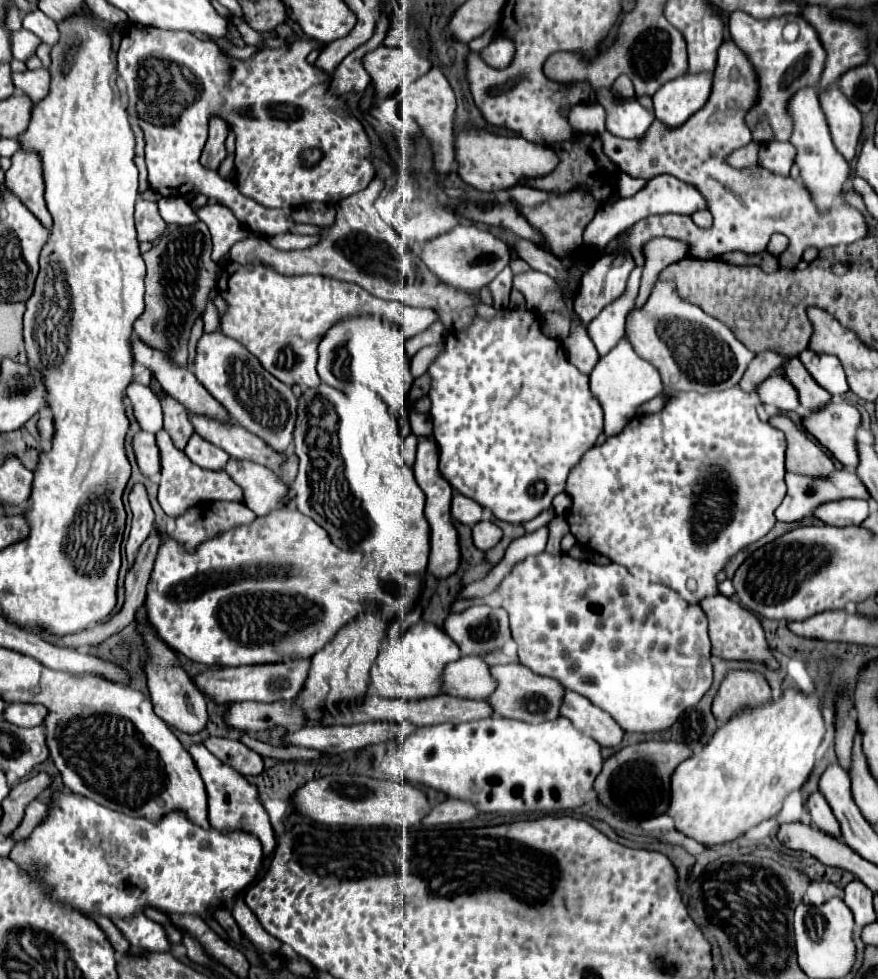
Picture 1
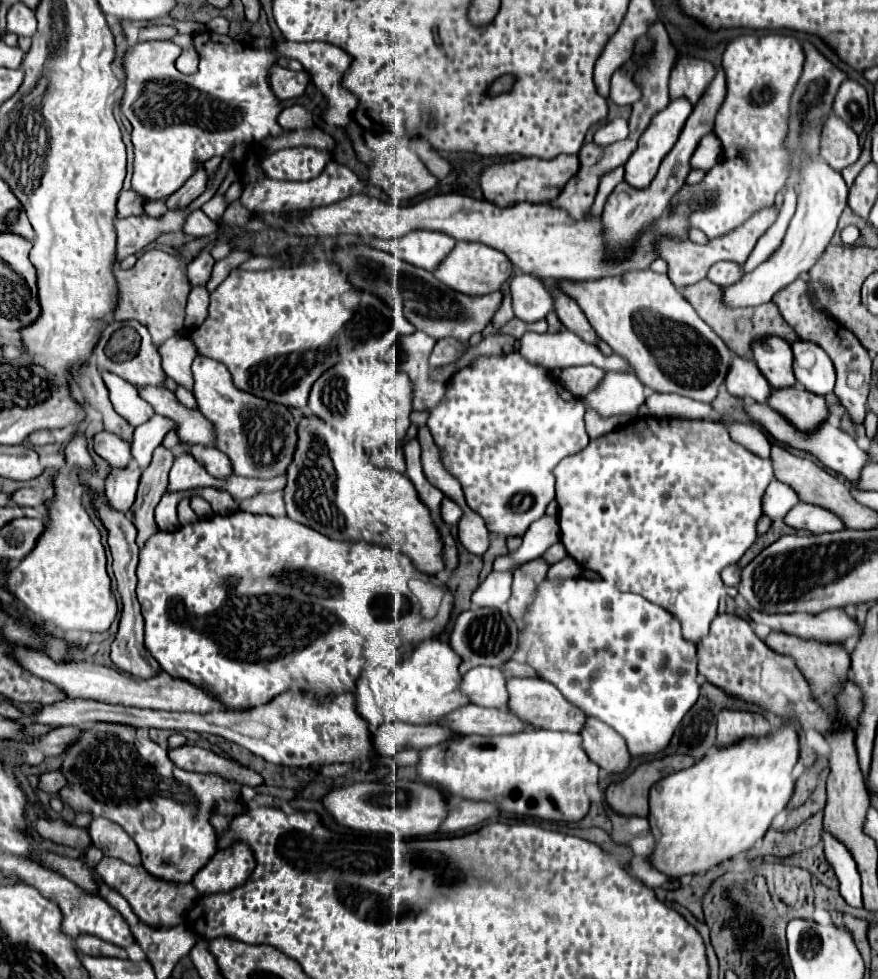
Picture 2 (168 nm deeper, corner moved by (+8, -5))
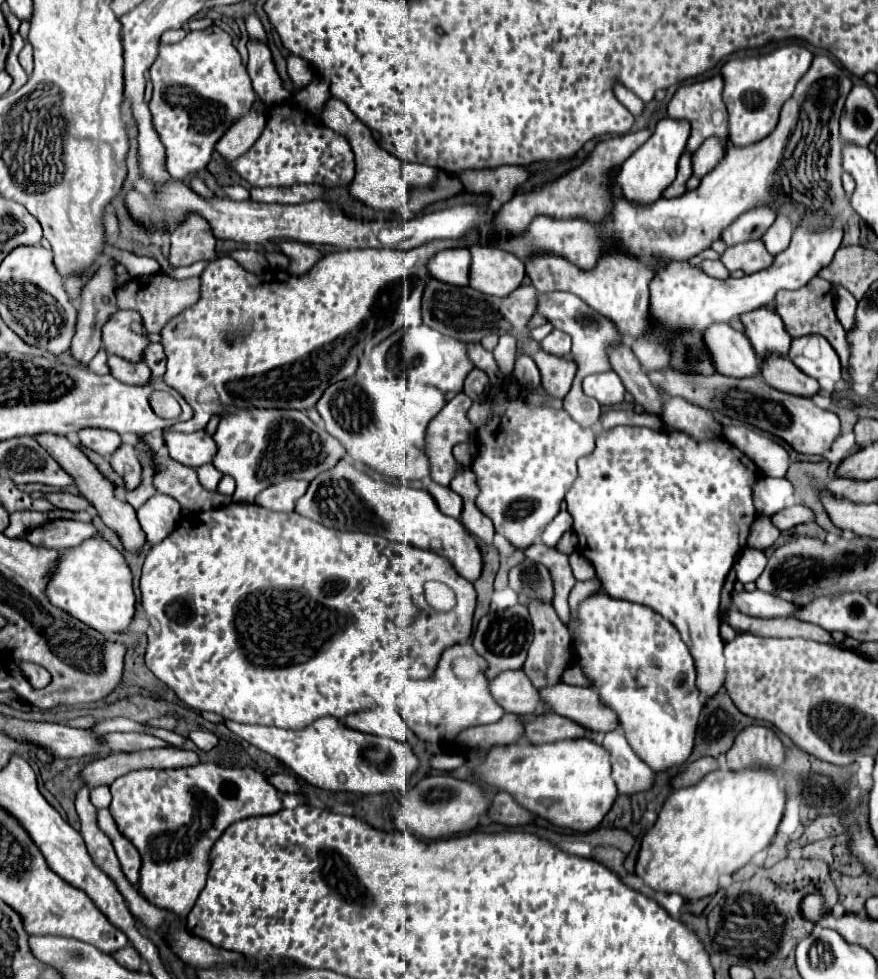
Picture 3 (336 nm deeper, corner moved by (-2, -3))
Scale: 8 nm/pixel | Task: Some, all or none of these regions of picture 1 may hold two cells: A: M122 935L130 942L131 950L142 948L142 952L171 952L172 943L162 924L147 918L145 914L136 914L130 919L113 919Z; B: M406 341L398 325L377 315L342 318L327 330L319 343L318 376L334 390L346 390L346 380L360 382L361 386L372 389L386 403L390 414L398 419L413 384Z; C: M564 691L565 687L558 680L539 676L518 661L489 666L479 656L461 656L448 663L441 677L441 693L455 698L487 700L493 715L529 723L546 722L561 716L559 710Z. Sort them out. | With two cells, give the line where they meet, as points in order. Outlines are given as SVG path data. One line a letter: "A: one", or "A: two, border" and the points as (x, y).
A: one
B: one
C: two, border (489, 666), (488, 671), (496, 685), (487, 696), (487, 699)

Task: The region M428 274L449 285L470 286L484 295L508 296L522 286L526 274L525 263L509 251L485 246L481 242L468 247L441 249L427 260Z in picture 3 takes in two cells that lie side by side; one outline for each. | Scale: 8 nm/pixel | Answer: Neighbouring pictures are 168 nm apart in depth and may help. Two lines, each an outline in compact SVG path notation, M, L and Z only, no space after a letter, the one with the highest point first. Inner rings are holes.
M481 242L469 247L471 264L467 286L484 295L508 296L522 286L525 263L509 251L485 246Z
M468 247L441 249L427 260L428 274L449 285L467 286L471 254Z

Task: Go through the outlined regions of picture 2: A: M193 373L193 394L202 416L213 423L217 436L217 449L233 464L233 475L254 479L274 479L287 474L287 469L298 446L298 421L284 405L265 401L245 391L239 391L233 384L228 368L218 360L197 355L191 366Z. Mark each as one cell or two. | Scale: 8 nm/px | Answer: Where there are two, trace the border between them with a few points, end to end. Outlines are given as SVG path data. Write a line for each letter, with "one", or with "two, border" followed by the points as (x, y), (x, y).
A: one

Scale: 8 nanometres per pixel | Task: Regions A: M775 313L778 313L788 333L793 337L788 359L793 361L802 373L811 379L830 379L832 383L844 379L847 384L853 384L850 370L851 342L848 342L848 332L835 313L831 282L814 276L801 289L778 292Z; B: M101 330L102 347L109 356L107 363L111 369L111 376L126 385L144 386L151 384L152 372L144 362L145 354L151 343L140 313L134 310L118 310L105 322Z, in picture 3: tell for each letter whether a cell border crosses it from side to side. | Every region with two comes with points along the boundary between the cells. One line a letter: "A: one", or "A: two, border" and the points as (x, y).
A: two, border (793, 338), (808, 334), (820, 334), (823, 336), (839, 358), (841, 376), (843, 378)
B: two, border (109, 356), (116, 354), (129, 362), (143, 362)

